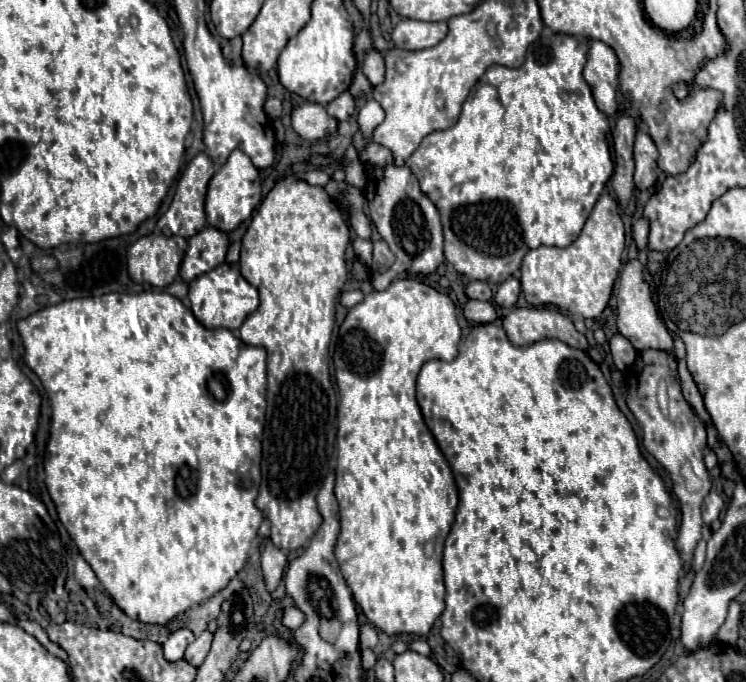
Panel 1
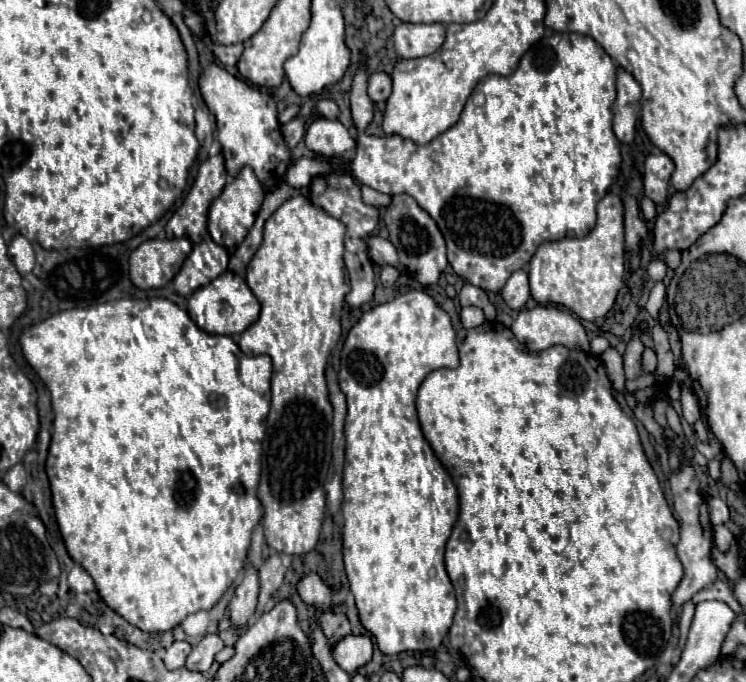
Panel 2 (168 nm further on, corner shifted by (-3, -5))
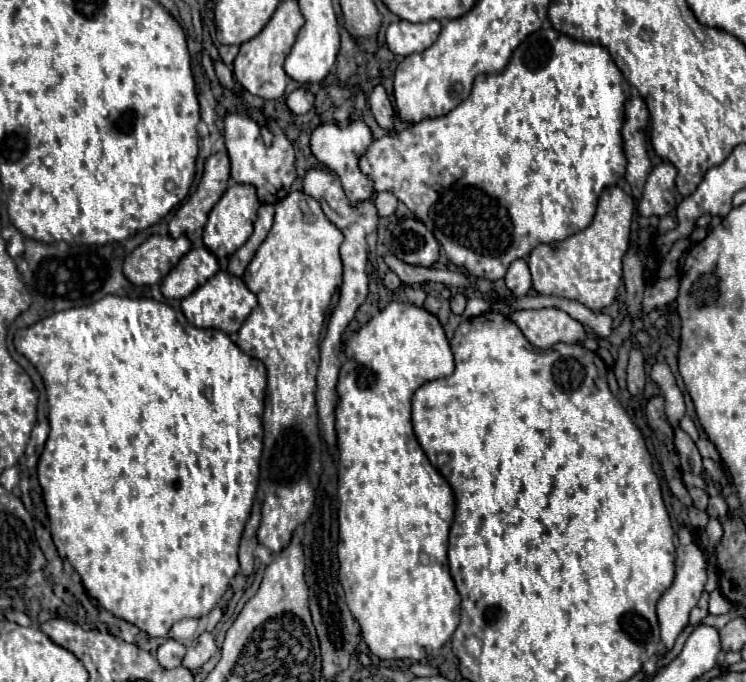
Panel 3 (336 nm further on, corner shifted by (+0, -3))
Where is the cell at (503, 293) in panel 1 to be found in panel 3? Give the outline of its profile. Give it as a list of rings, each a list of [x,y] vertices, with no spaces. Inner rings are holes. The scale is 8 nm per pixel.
[[[518,259],[510,265],[508,273],[506,273],[506,287],[510,289],[510,293],[514,297],[524,297],[528,295],[532,281],[530,281],[530,271],[528,271],[528,263],[524,259]]]

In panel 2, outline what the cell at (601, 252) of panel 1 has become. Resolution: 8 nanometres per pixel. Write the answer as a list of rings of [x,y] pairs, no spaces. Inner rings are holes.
[[[605,195],[597,205],[597,225],[583,239],[559,239],[541,243],[529,261],[531,297],[545,305],[557,303],[585,321],[605,317],[613,307],[625,275],[623,249],[623,201],[617,195]]]

